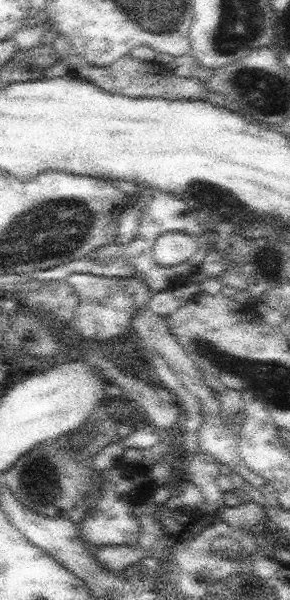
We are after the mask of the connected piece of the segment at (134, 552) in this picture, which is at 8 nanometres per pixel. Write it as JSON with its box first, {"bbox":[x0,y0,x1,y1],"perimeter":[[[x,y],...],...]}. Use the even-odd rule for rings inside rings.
{"bbox":[91,545,151,573],"perimeter":[[[106,545],[100,548],[91,546],[95,558],[108,570],[122,573],[130,565],[140,564],[141,559],[151,555],[151,552],[135,545]]]}

